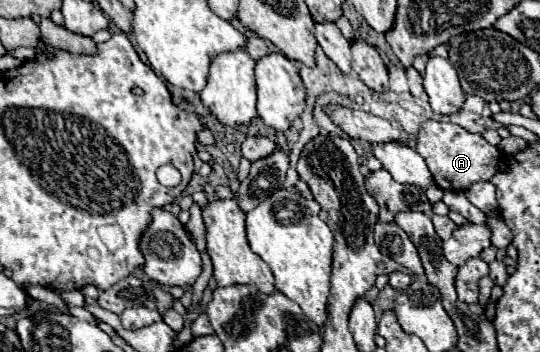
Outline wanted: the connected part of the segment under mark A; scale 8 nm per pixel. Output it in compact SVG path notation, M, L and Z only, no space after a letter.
M425 120L415 136L415 150L425 158L435 184L443 190L467 190L475 182L487 182L501 160L499 148L491 146L481 134L471 134L451 122Z

